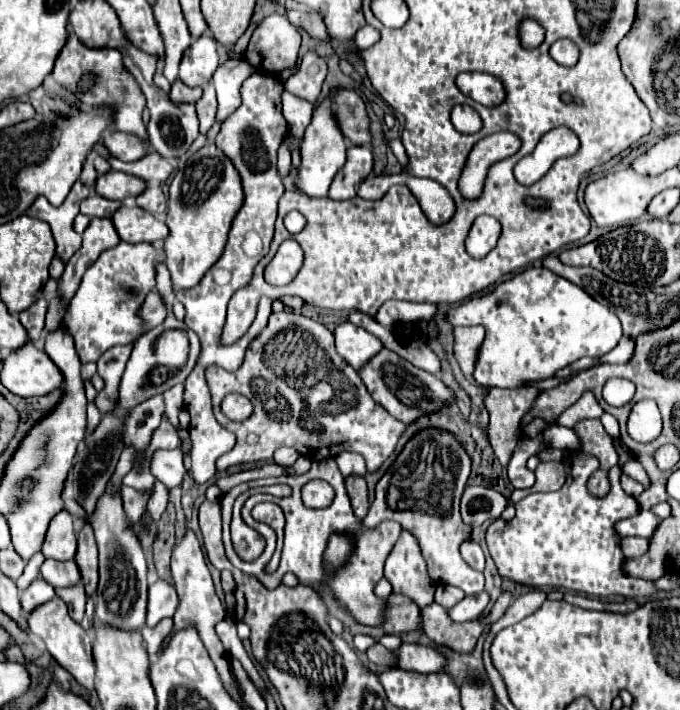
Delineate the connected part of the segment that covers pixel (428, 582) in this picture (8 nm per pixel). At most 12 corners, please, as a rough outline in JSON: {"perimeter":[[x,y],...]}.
{"perimeter":[[403,530],[385,578],[395,594],[429,606],[435,582],[419,542]]}

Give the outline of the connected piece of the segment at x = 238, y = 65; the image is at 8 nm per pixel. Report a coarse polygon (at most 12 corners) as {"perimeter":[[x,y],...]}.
{"perimeter":[[245,58],[225,60],[213,74],[215,122],[239,106],[239,86],[255,68]]}

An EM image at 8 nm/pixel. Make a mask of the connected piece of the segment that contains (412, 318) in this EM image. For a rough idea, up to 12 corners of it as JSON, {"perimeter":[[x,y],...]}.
{"perimeter":[[387,300],[375,320],[383,326],[427,322],[435,304]]}

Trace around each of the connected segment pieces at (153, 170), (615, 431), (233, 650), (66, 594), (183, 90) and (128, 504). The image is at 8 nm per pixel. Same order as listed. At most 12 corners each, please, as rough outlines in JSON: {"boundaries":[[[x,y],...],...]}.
{"boundaries":[[[99,144],[95,150],[111,168],[145,182],[165,182],[173,166],[155,150],[131,164],[113,160]],[[604,412],[600,421],[609,436],[619,438],[619,424]],[[219,622],[215,632],[259,691],[266,687],[243,642],[235,622]],[[83,584],[57,588],[71,618],[81,622],[87,602]],[[181,80],[171,84],[169,98],[173,102],[195,104],[201,88],[183,86]],[[121,488],[127,522],[141,520],[149,494]]]}

